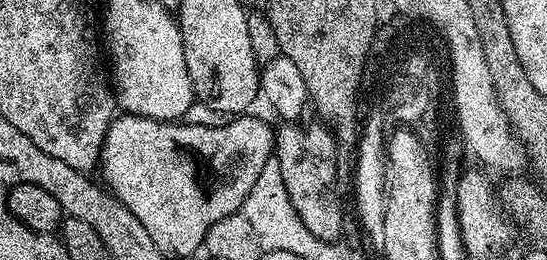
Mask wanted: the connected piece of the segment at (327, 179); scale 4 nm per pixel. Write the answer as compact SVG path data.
M284 122L283 128L275 131L273 158L279 162L284 189L301 221L316 238L335 241L343 231L343 203L339 200L341 188L335 164L337 148L332 128L319 123L299 127L298 122Z

